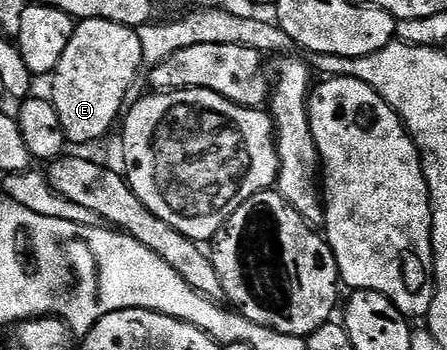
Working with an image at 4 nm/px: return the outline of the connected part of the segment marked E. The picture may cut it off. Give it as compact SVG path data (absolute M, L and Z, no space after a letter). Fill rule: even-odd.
M100 17L88 21L80 20L76 24L73 39L69 39L69 47L65 47L65 55L61 55L61 63L57 63L50 78L51 93L49 92L49 99L55 105L61 127L72 146L99 141L110 131L111 124L120 120L119 113L125 93L132 87L143 68L141 42L132 26L113 23Z

